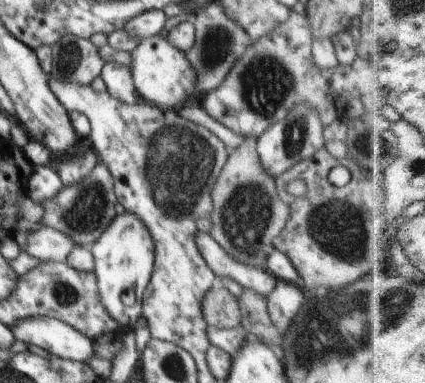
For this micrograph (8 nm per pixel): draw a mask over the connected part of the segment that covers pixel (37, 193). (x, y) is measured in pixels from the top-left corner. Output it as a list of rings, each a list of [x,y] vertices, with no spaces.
[[[49,166],[31,167],[31,175],[27,177],[26,197],[34,203],[42,203],[53,199],[62,189],[64,183],[59,174]]]

